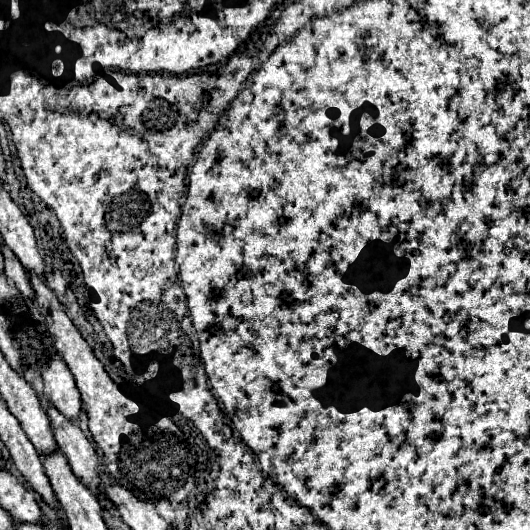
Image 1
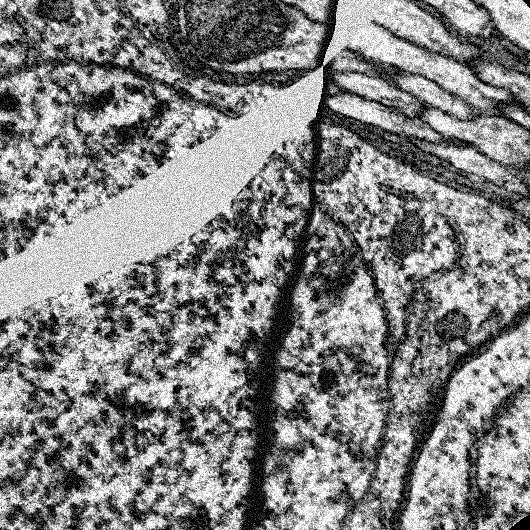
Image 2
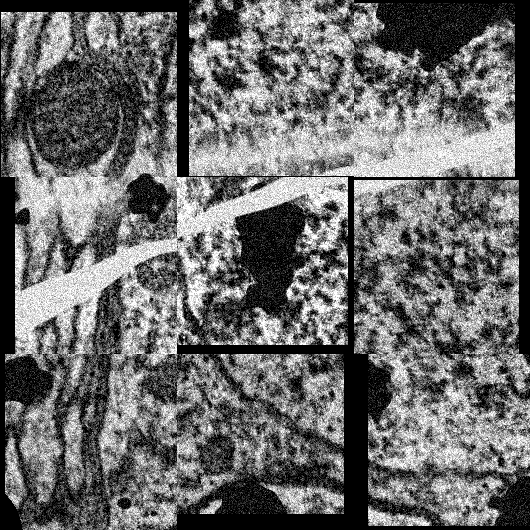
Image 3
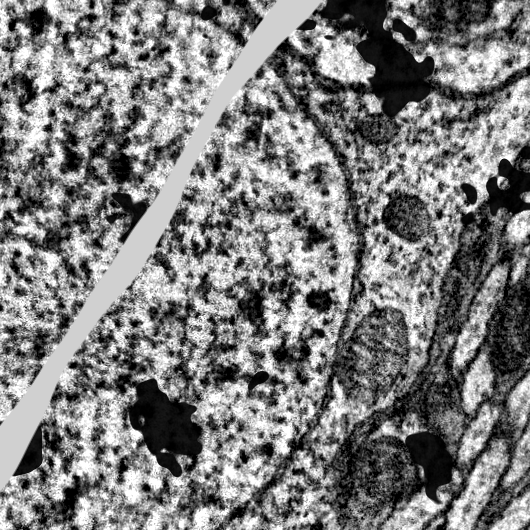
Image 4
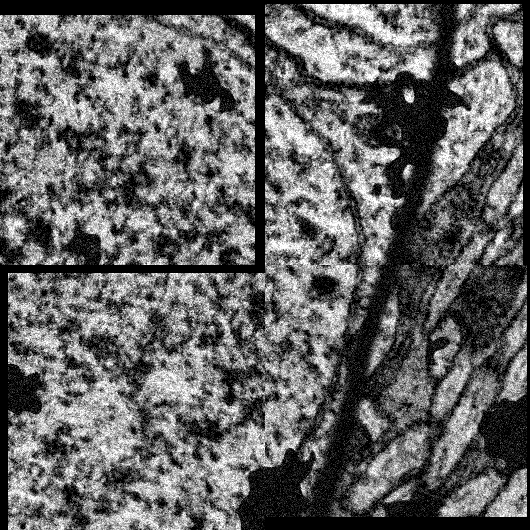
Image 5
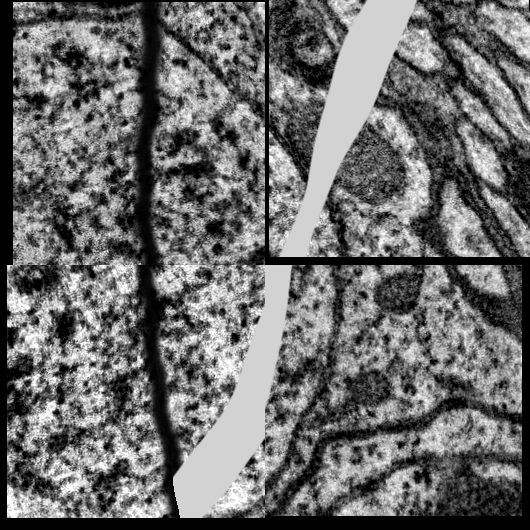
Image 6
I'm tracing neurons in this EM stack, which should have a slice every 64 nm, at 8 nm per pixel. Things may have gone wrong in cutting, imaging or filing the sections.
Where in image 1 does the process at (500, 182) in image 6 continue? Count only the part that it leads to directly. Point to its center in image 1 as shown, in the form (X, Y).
(58, 384)

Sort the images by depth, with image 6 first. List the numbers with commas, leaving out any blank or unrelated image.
6, 5, 4, 1, 3, 2

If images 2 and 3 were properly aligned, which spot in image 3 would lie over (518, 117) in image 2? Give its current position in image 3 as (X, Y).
(13, 427)

